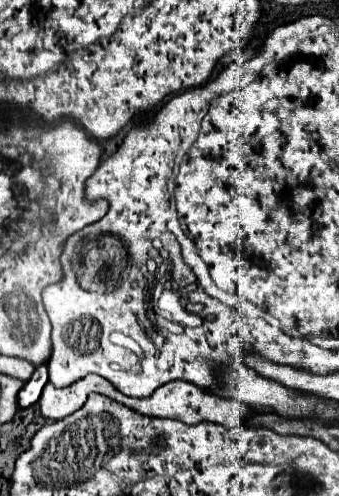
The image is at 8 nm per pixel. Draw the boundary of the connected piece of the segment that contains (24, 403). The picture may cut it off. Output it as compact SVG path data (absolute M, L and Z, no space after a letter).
M41 365L41 367L35 369L33 377L23 385L23 389L19 393L19 397L17 397L19 409L27 409L27 407L35 405L41 397L41 391L43 391L45 383L47 383L47 365Z

